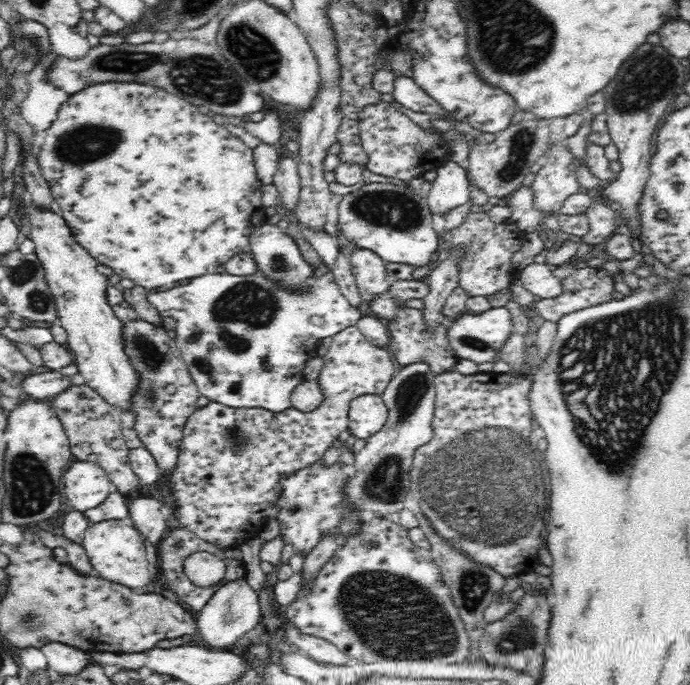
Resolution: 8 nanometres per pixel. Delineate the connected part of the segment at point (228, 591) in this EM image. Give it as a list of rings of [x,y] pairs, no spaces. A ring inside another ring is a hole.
[[[240,578],[240,580],[221,586],[199,610],[195,623],[202,642],[206,642],[213,648],[224,649],[230,644],[236,644],[244,632],[256,628],[261,616],[259,594],[246,583],[245,578]]]

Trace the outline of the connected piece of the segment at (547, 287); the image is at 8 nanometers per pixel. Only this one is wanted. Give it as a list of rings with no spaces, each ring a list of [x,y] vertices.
[[[528,264],[517,276],[522,287],[534,296],[541,299],[554,298],[563,293],[561,280],[554,277],[554,274],[548,269],[548,265]]]

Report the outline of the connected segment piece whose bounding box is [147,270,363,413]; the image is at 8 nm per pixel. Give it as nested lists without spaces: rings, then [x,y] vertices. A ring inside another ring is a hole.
[[[331,270],[322,275],[322,280],[314,284],[314,288],[308,288],[308,298],[294,298],[290,291],[284,291],[278,289],[276,285],[272,285],[268,279],[260,278],[260,276],[254,276],[250,274],[248,276],[233,276],[232,274],[204,274],[200,277],[190,279],[188,284],[177,285],[172,289],[164,292],[154,290],[147,294],[147,300],[155,307],[162,317],[172,318],[176,321],[176,331],[173,334],[176,341],[176,345],[181,352],[181,357],[184,359],[192,378],[194,379],[200,395],[208,397],[210,401],[222,403],[226,406],[234,408],[246,407],[254,408],[260,407],[268,409],[274,413],[282,412],[284,409],[290,408],[290,396],[292,390],[302,384],[305,381],[304,378],[304,364],[310,357],[316,356],[317,345],[320,340],[326,337],[334,337],[338,335],[342,330],[355,326],[362,317],[362,312],[359,307],[352,305],[338,290],[336,282],[326,282],[326,280],[332,280],[333,276],[330,276]]]

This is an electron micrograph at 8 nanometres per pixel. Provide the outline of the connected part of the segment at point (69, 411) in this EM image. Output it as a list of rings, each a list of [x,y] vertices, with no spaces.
[[[86,384],[68,386],[68,389],[62,390],[53,398],[50,405],[56,411],[69,438],[74,459],[92,461],[101,466],[118,491],[126,495],[129,495],[131,490],[141,487],[141,480],[130,466],[128,458],[130,448],[125,444],[120,433],[122,412],[113,410],[112,404]]]

